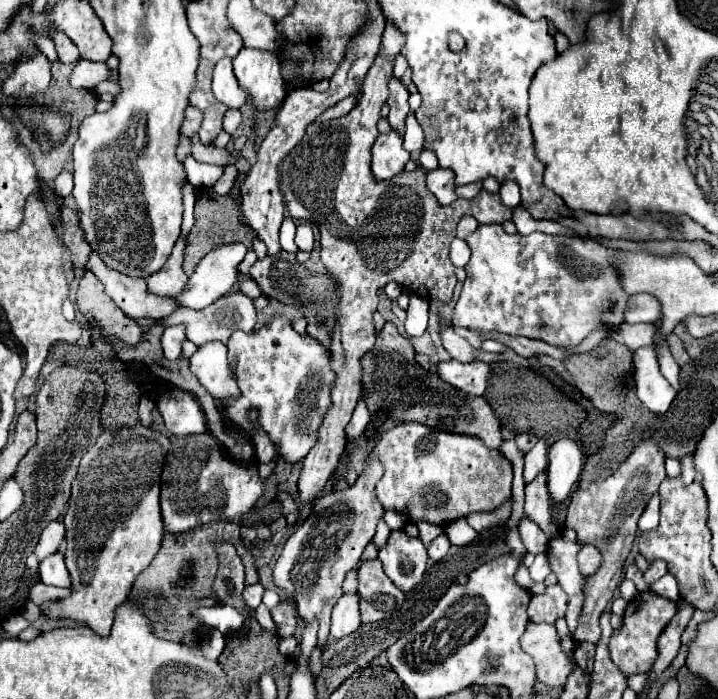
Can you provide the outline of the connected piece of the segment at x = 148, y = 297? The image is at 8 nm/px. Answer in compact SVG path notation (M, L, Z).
M90 252L88 270L92 270L98 276L98 280L104 284L106 294L114 300L114 304L134 320L148 318L156 322L180 308L178 302L170 296L150 294L144 278L130 278L126 274L106 268L102 260L98 260L98 254L94 252Z

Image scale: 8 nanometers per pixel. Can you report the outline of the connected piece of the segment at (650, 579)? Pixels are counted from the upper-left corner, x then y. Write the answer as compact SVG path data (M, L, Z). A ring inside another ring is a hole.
M656 560L656 562L652 562L652 564L648 566L648 570L644 572L644 582L648 584L648 588L652 588L652 584L654 584L656 580L660 580L664 574L666 574L666 564L664 564L662 560Z

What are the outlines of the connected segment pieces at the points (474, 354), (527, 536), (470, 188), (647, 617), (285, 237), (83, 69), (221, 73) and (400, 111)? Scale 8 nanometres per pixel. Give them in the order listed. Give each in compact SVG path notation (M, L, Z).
M450 326L442 330L442 342L444 342L446 352L448 352L454 360L458 360L458 362L462 362L462 364L470 364L470 362L474 362L474 360L482 360L482 362L486 362L486 364L498 362L498 358L496 358L498 354L488 354L488 352L482 352L482 350L472 348L472 346L470 346L462 336L458 336Z
M524 516L518 524L518 532L520 532L520 538L522 538L528 552L532 552L532 554L544 554L546 552L548 536L542 532L542 528L536 522L532 522L530 518Z
M464 184L456 186L456 196L458 198L472 199L482 190L482 184Z
M650 590L640 592L634 600L628 602L628 608L626 608L624 620L622 620L622 628L614 630L614 634L610 636L610 642L608 642L610 660L620 668L620 672L630 676L630 674L646 672L652 668L652 664L658 656L658 638L674 614L676 614L676 602L662 598Z
M286 218L286 220L282 222L282 228L280 228L280 244L282 244L284 250L288 250L288 252L292 252L292 254L298 252L298 246L296 246L296 242L294 242L294 236L296 236L296 226L294 226L292 218Z
M82 60L70 76L70 84L74 88L96 88L106 80L110 80L110 68L106 62Z
M224 58L216 64L214 78L212 78L212 92L222 104L226 104L230 108L240 108L248 102L248 96L244 96L244 92L238 86L238 80L234 76L232 58Z
M390 76L388 90L390 90L390 100L386 100L386 104L390 106L388 122L392 128L400 128L400 132L404 132L404 122L406 122L406 116L410 112L410 106L408 106L410 94L404 88L404 84L400 82L400 78L396 78L396 76Z

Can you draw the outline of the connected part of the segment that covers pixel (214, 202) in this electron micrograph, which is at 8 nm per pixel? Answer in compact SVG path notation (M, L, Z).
M202 188L200 196L196 198L196 224L192 226L188 240L186 240L186 254L184 254L184 272L186 276L192 276L196 264L218 244L222 242L242 242L250 250L254 246L254 240L258 240L258 234L244 226L240 220L240 204L220 204L220 196L216 198L212 188Z

